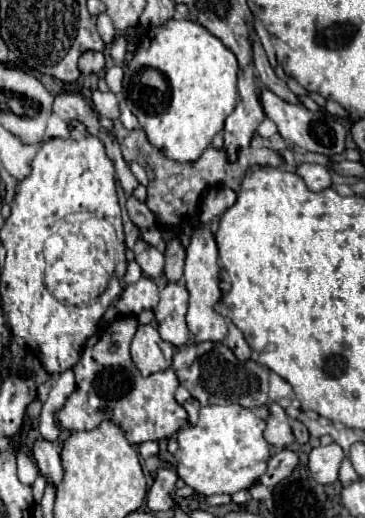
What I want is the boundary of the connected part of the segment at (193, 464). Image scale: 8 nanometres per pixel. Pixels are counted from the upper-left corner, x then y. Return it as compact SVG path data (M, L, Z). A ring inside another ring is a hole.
M237 404L203 406L199 410L199 422L195 426L187 424L177 432L179 450L173 454L177 476L203 496L249 490L265 474L271 458L263 430L265 422L249 408Z

